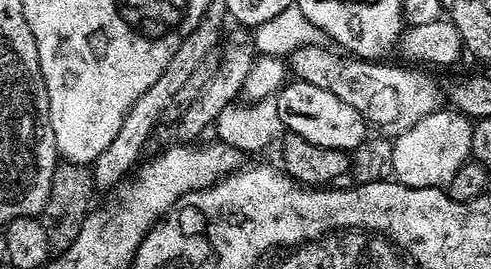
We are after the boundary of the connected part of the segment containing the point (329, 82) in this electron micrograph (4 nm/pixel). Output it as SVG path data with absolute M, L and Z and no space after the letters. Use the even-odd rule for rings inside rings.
M310 44L308 48L298 48L291 53L289 68L294 79L321 86L321 90L329 90L329 94L337 94L341 102L349 102L353 110L360 112L368 125L375 127L376 124L379 127L376 129L385 130L388 137L400 136L425 115L438 111L444 105L444 89L442 92L434 78L423 72L424 69L415 70L413 66L398 68L395 64L387 64L391 62L360 60L346 51L327 47L331 46Z

